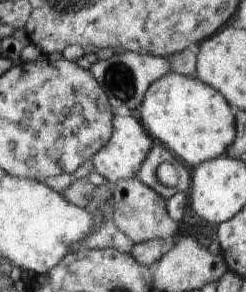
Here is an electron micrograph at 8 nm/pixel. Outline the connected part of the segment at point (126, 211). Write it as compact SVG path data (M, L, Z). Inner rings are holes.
M133 178L121 180L112 185L112 197L115 201L113 219L117 229L131 239L135 244L149 240L164 240L166 237L174 237L177 233L178 222L173 221L167 213L167 200L163 199L157 191L141 183L139 179Z

